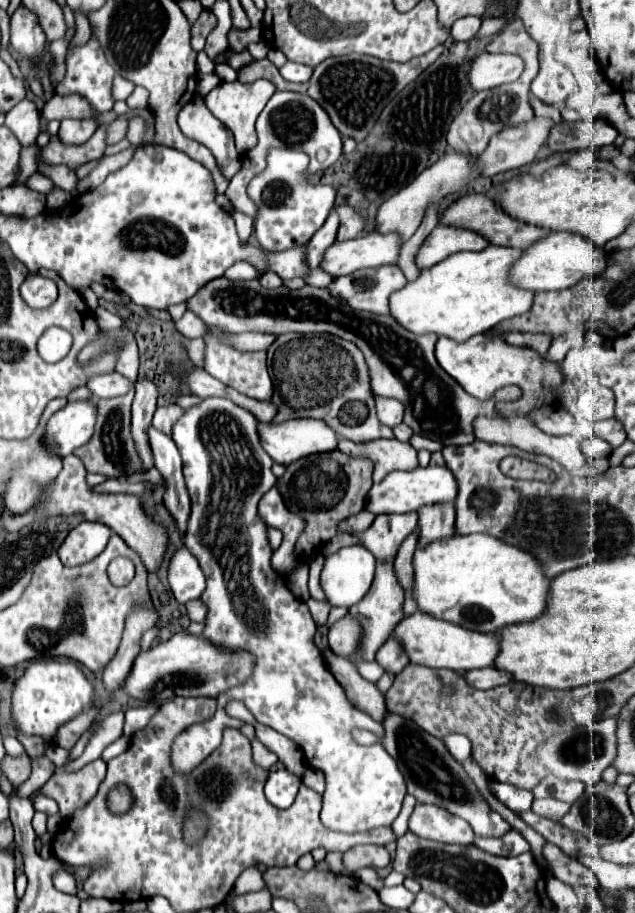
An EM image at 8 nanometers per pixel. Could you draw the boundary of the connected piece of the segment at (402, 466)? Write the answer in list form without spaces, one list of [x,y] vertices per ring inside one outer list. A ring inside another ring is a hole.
[[[396,438],[374,440],[368,444],[354,444],[350,440],[340,440],[340,450],[352,456],[366,456],[374,462],[374,483],[382,482],[392,470],[414,470],[418,468],[416,450]]]

